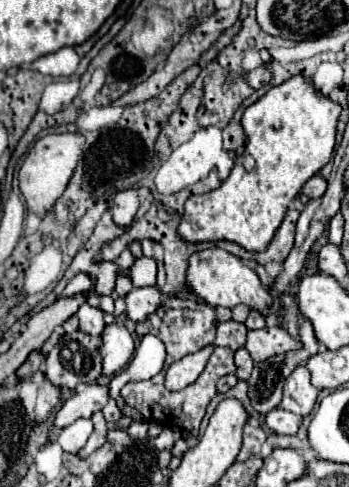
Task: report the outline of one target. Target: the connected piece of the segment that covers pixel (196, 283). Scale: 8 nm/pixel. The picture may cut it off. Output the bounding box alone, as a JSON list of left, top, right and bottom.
[186,246,280,324]

